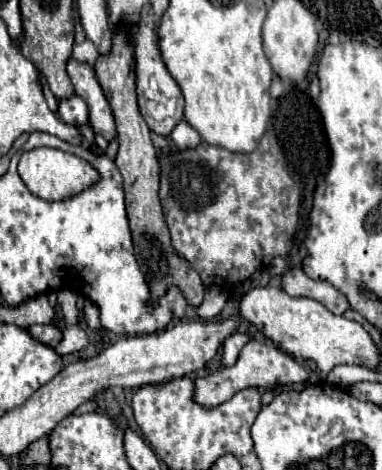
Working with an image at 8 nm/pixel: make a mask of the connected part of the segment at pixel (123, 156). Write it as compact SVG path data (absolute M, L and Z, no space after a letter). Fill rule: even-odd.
M118 31L114 33L112 51L108 57L98 57L96 65L96 77L100 81L100 87L104 95L108 97L108 103L112 107L114 119L116 119L116 133L118 133L118 155L116 155L116 167L122 173L124 179L124 193L126 193L126 211L130 219L130 231L134 241L134 255L140 265L140 271L146 277L146 283L150 287L150 299L148 303L158 303L162 295L168 293L170 287L178 287L188 301L188 305L198 307L204 297L204 285L200 281L200 275L174 253L170 243L170 233L162 215L160 199L158 199L158 157L156 149L150 139L150 129L146 121L142 119L136 103L136 75L134 75L134 61L132 61L132 47L128 45L128 35Z

